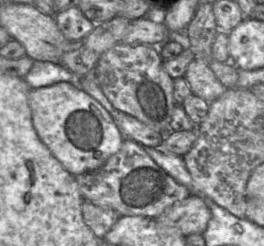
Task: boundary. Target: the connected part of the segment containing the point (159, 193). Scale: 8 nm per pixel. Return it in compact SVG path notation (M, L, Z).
M125 138L118 152L99 168L75 176L84 200L117 211L121 216L159 217L174 203L189 197L191 191L169 176L145 149L131 138Z

